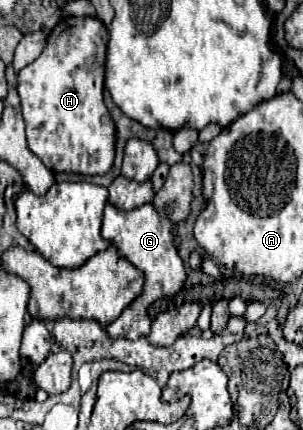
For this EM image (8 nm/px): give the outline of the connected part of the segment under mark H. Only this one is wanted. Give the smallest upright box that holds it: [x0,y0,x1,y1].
[17,18,115,176]

